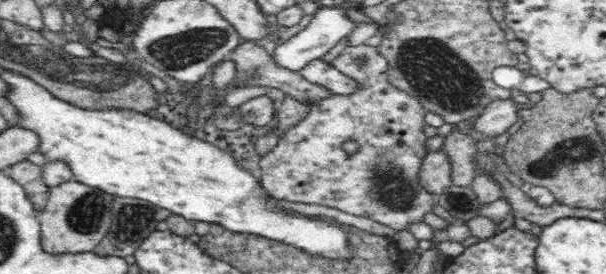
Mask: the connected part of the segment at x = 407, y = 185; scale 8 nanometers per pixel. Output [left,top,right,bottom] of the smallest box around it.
[257,45,433,231]

